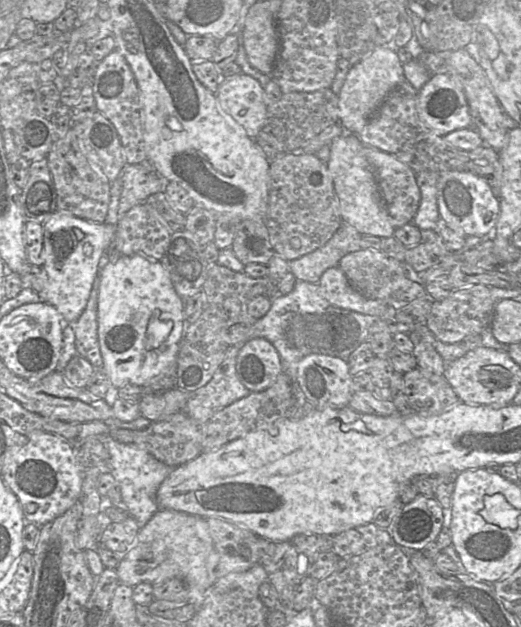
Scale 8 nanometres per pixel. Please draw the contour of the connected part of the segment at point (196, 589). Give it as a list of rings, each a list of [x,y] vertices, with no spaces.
[[[159,509],[149,522],[139,530],[135,543],[120,556],[120,561],[115,569],[120,583],[131,587],[142,582],[153,584],[168,578],[180,578],[188,589],[189,602],[199,607],[204,601],[206,591],[218,579],[216,577],[218,561],[219,556],[214,548],[205,518],[175,510]]]

